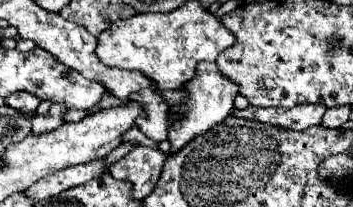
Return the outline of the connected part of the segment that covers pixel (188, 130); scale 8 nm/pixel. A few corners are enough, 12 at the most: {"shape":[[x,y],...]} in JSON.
{"shape":[[199,61],[185,85],[189,101],[171,107],[171,153],[231,113],[239,85],[215,61]]}

